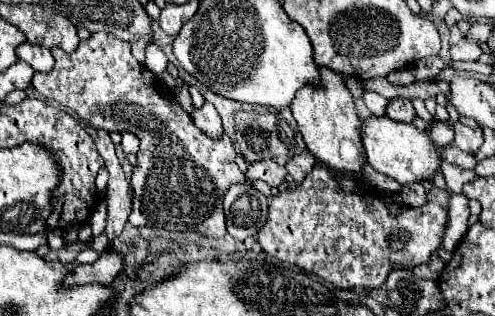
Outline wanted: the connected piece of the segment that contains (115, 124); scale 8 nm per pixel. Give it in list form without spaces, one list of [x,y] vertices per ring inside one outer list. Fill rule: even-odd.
[[[92,33],[90,39],[80,41],[74,53],[60,51],[60,47],[52,49],[56,65],[50,73],[36,73],[32,79],[32,87],[44,97],[60,103],[62,107],[72,109],[82,121],[92,127],[100,127],[108,133],[112,131],[128,131],[140,139],[138,165],[132,175],[134,189],[134,207],[128,217],[132,227],[156,227],[168,231],[196,231],[200,235],[220,239],[226,235],[224,209],[222,199],[224,191],[232,183],[244,183],[244,173],[236,165],[236,151],[230,137],[222,135],[218,141],[208,139],[194,123],[192,117],[180,107],[176,95],[142,63],[134,59],[128,43],[108,35],[108,33]],[[166,137],[166,153],[156,153],[158,145]]]

